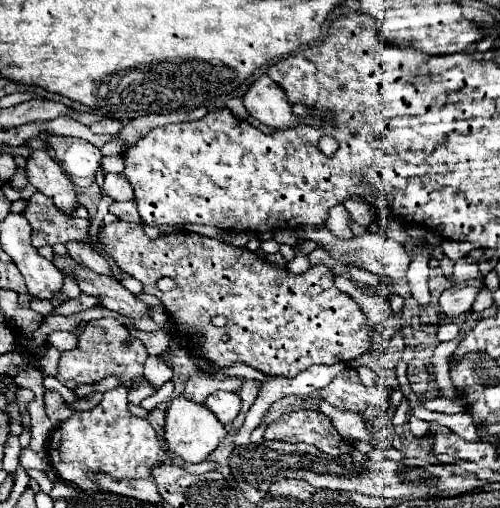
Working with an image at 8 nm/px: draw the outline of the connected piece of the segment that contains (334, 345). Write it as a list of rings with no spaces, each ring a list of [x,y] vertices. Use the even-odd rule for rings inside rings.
[[[126,221],[104,225],[96,235],[94,249],[110,255],[124,273],[138,279],[144,287],[144,293],[158,297],[164,303],[170,321],[174,323],[170,329],[172,337],[182,341],[186,349],[192,345],[192,349],[196,349],[212,367],[228,369],[234,363],[244,363],[262,371],[264,375],[294,377],[310,365],[352,361],[364,355],[370,347],[368,333],[372,327],[368,325],[364,313],[350,295],[334,287],[332,271],[322,263],[312,265],[300,275],[290,275],[288,269],[260,259],[246,247],[234,247],[230,243],[188,231],[176,231],[158,239],[150,239],[140,225]],[[162,277],[174,279],[176,287],[172,291],[160,291],[158,279]],[[214,315],[224,315],[228,319],[226,327],[214,327],[210,321]]]

